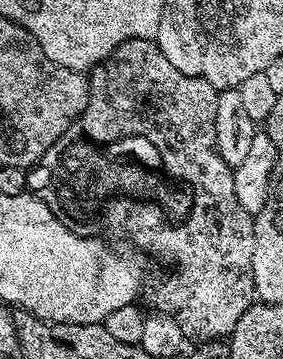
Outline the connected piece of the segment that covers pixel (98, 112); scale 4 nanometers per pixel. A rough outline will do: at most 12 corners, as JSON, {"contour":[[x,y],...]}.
{"contour":[[153,40],[88,73],[28,169],[80,236],[173,264],[190,341],[255,303],[218,89]]}

